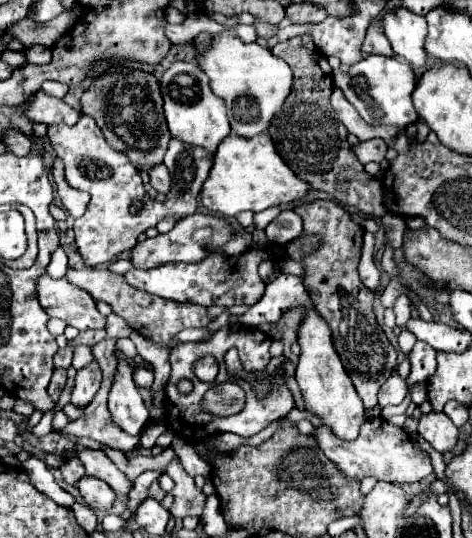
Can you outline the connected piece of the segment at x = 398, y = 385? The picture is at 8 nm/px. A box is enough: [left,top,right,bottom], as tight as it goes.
[378,375,408,407]

